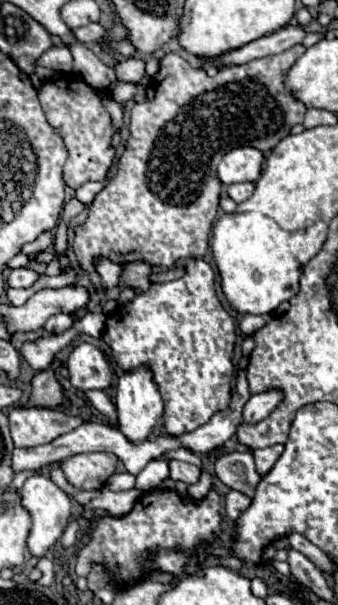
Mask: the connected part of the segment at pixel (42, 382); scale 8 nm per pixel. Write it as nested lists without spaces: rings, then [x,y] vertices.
[[[54,360],[50,370],[38,372],[32,378],[32,394],[30,400],[24,406],[42,406],[42,408],[58,408],[60,404],[68,404],[62,386],[56,380],[56,368],[60,366],[60,360]]]

